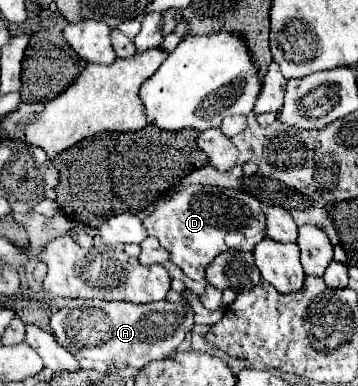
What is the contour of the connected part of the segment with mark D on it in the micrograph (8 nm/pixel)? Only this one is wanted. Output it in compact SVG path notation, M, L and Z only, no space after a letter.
M188 185L176 191L168 201L164 201L160 207L156 207L144 221L144 229L148 235L154 235L160 245L168 251L170 261L178 265L186 277L194 281L202 281L208 263L224 253L226 249L236 249L236 251L254 251L256 243L260 243L266 237L266 215L260 199L250 195L246 189L222 189L222 187L212 187L212 185Z

